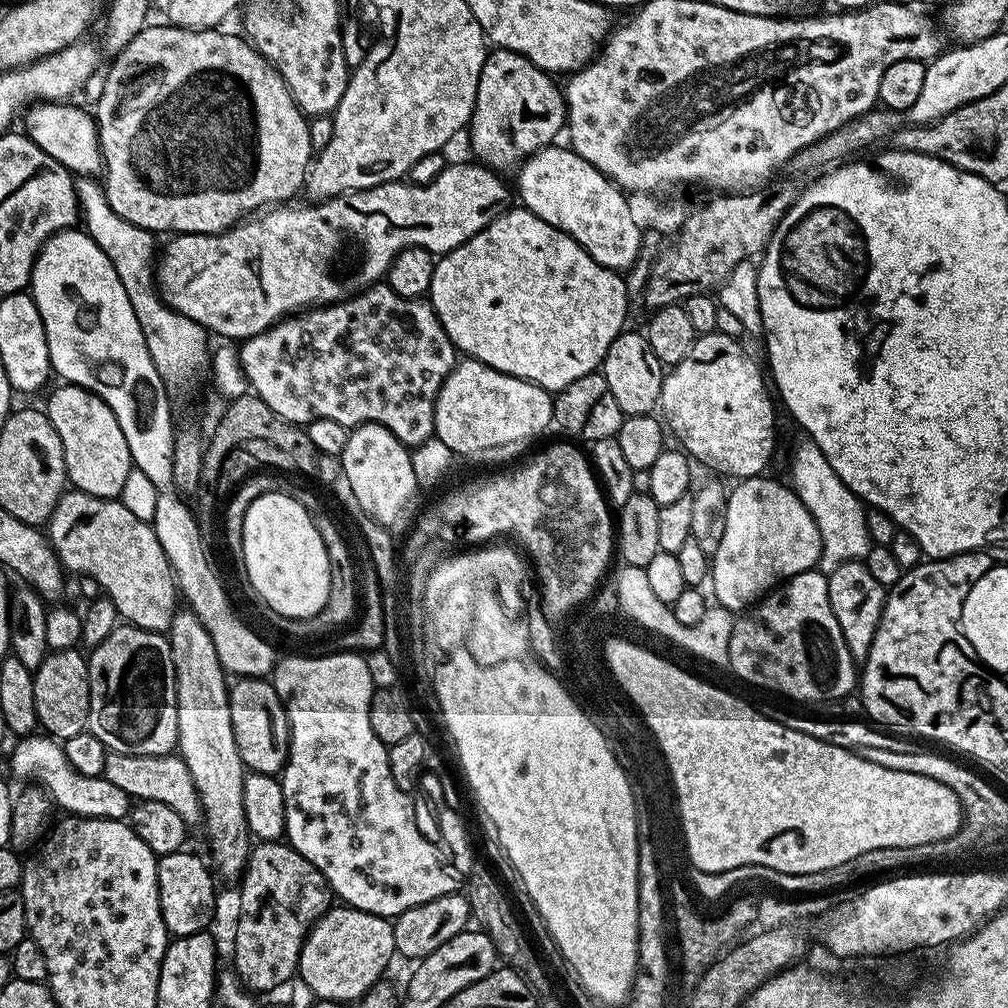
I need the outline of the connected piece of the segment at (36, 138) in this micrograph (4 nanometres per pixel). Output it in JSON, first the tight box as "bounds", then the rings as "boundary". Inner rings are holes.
{"bounds":[23,102,101,177],"boundary":[[[36,102],[23,116],[23,131],[63,168],[77,177],[95,177],[101,171],[100,135],[91,111],[83,112],[82,109],[75,108],[72,102]]]}

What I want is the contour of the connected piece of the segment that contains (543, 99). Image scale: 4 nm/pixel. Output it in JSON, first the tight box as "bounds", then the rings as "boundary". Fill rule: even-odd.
{"bounds":[470,48,568,174],"boundary":[[[496,48],[485,55],[470,121],[472,152],[476,155],[473,157],[479,163],[500,174],[511,173],[565,131],[568,109],[564,93],[561,85],[552,80],[555,79],[549,73],[517,52]]]}

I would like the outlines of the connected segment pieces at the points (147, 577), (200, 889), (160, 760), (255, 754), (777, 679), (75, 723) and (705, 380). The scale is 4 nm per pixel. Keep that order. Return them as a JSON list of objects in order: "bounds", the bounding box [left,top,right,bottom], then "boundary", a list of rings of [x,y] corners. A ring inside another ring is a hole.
[{"bounds":[46,489,178,633],"boundary":[[[69,489],[46,525],[46,536],[60,565],[76,576],[91,576],[130,625],[167,633],[177,611],[178,589],[169,560],[149,521],[135,517],[119,499],[102,499]]]},{"bounds":[158,850,216,937],"boundary":[[[181,850],[169,856],[159,857],[158,890],[162,918],[173,937],[189,936],[195,932],[205,931],[216,912],[216,888],[212,885],[213,873],[209,865],[199,860],[189,850]],[[208,868],[209,872],[208,873]]]},{"bounds":[103,752,201,826],"boundary":[[[108,752],[103,777],[105,780],[114,782],[118,790],[122,790],[128,797],[135,798],[137,801],[157,800],[166,802],[166,806],[174,806],[174,810],[182,814],[182,818],[189,826],[201,823],[200,796],[196,793],[196,787],[190,778],[190,770],[186,762],[179,754],[135,756],[134,754]]]},{"bounds":[228,676,288,777],"boundary":[[[245,676],[235,683],[228,693],[230,722],[234,726],[234,738],[245,769],[279,777],[288,760],[288,716],[284,713],[284,704],[278,698],[271,679]]]},{"bounds":[727,570,858,700],"boundary":[[[819,570],[803,572],[783,581],[779,586],[772,589],[767,596],[752,605],[743,614],[735,617],[733,634],[730,636],[729,660],[727,667],[740,680],[753,684],[756,688],[769,688],[772,692],[781,692],[792,700],[840,700],[848,691],[855,689],[858,684],[858,668],[852,659],[850,650],[846,650],[846,638],[842,638],[842,630],[838,626],[838,618],[834,618],[834,610],[830,610],[828,601],[828,577]]]},{"bounds":[32,648,90,742],"boundary":[[[67,648],[61,652],[49,651],[41,665],[32,673],[34,678],[34,710],[39,727],[47,735],[63,742],[74,738],[74,734],[85,731],[90,710],[90,686],[88,685],[88,661],[83,651]]]},{"bounds":[658,331,776,478],"boundary":[[[717,331],[697,336],[690,354],[667,369],[658,405],[659,411],[664,411],[662,420],[667,431],[671,435],[673,432],[681,444],[677,445],[691,459],[702,461],[709,470],[724,478],[761,475],[764,467],[771,462],[772,451],[776,448],[776,412],[768,397],[769,385],[765,373],[764,376],[760,373],[759,366],[748,357],[747,350],[740,343],[737,337]]]}]

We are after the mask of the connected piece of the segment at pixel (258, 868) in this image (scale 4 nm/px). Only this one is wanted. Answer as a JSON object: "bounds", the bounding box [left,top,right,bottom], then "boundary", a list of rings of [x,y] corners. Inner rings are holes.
{"bounds":[232,840,333,994],"boundary":[[[265,840],[249,851],[248,865],[238,883],[240,917],[236,920],[236,941],[232,944],[234,971],[253,994],[283,989],[297,975],[304,937],[328,911],[333,893],[323,874],[295,852],[291,844],[280,840]]]}

